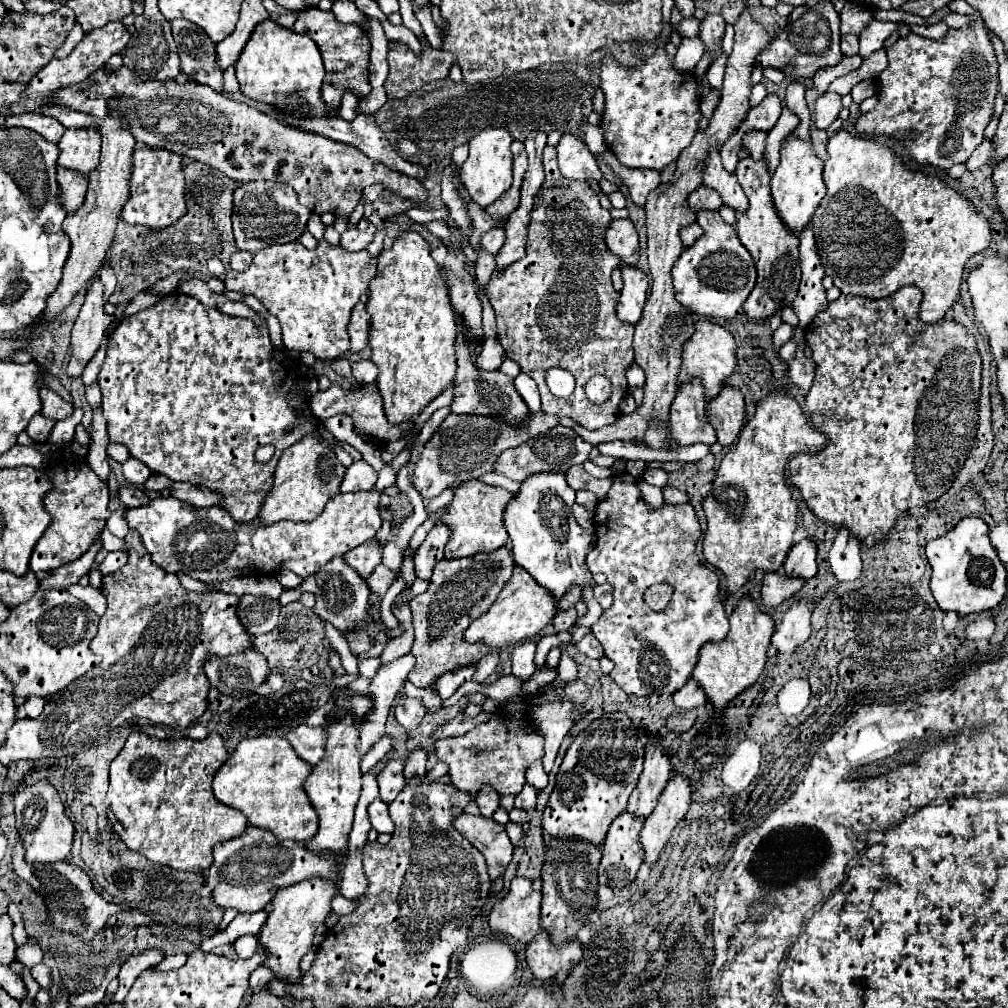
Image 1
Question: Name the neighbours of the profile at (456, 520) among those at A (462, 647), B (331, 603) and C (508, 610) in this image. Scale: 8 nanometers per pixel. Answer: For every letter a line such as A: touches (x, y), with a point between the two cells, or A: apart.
A: touches (475, 553)
B: apart
C: apart

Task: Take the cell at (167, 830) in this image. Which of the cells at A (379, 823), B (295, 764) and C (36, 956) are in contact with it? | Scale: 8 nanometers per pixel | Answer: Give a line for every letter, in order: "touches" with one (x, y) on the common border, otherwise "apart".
A: apart
B: touches (223, 802)
C: apart

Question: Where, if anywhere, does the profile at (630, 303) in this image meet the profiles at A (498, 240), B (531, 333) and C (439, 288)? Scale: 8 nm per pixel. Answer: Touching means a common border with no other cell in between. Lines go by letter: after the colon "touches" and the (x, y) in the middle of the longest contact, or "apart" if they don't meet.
A: apart
B: touches (617, 315)
C: apart

